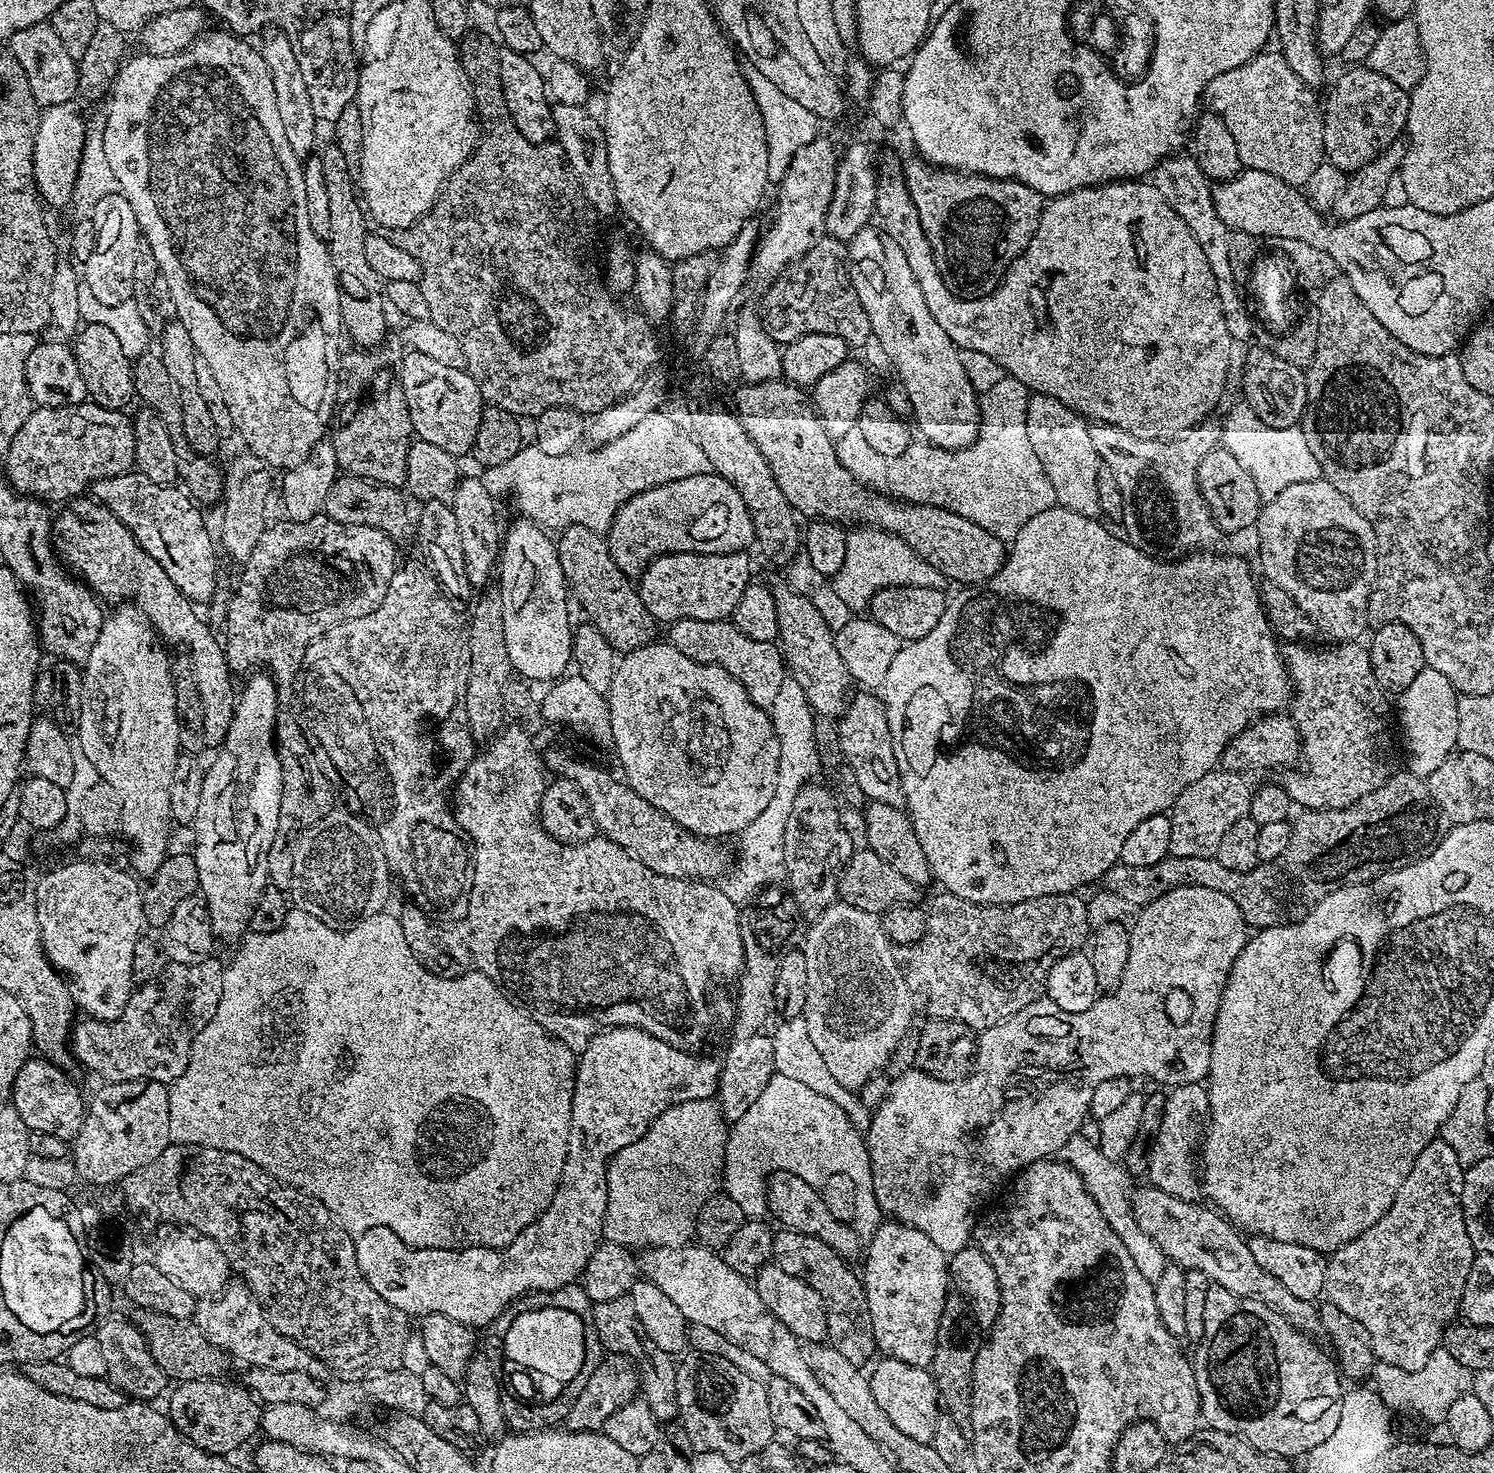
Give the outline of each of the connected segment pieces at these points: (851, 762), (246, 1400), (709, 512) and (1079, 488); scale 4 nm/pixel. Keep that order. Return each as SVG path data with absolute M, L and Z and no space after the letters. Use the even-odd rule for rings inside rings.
M860 690L860 693L849 699L848 707L843 716L839 717L838 725L841 736L843 763L852 767L856 775L856 784L865 792L869 801L903 805L904 791L900 785L898 758L894 754L890 722L886 718L886 706L879 695L872 690Z
M213 1378L210 1380L181 1380L175 1385L176 1389L172 1392L172 1397L168 1400L166 1415L172 1421L172 1425L179 1430L180 1435L188 1443L198 1446L207 1452L213 1452L216 1456L227 1457L228 1452L235 1448L240 1448L252 1435L261 1431L262 1405L253 1396L243 1383L227 1384L227 1379Z
M709 470L697 476L681 475L665 484L656 482L638 495L629 496L606 528L608 549L621 570L627 576L639 577L667 540L696 540L700 546L711 546L712 538L706 532L712 522L738 522L730 520L730 514L734 516L740 510L731 484L726 477Z
M1033 395L1028 401L1028 433L1030 444L1034 446L1034 452L1048 472L1056 504L1060 506L1084 506L1080 504L1099 505L1099 482L1102 475L1102 453L1100 454L1098 441L1093 436L1093 429L1089 421L1072 408L1068 408L1061 400L1053 396Z

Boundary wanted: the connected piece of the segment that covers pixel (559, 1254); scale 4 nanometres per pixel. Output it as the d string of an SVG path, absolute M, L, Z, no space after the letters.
M605 1028L603 1032L600 1032L597 1036L592 1037L592 1041L588 1043L586 1047L582 1049L578 1056L578 1063L576 1066L576 1085L574 1086L574 1090L572 1091L572 1135L568 1138L568 1157L566 1158L566 1162L564 1163L564 1170L560 1175L560 1186L557 1188L556 1192L552 1195L551 1202L548 1203L546 1207L544 1207L544 1211L537 1216L534 1222L530 1222L530 1226L526 1226L516 1237L514 1238L514 1242L510 1242L507 1246L502 1248L486 1248L483 1246L445 1246L443 1248L413 1248L412 1245L408 1244L402 1238L398 1238L398 1234L394 1234L394 1230L390 1230L386 1226L374 1226L370 1230L366 1230L362 1233L361 1236L355 1237L356 1241L356 1253L358 1254L358 1270L362 1270L362 1274L366 1278L366 1282L370 1282L370 1286L374 1286L374 1290L378 1290L378 1294L382 1294L382 1298L386 1298L386 1302L390 1302L390 1306L398 1306L398 1310L400 1312L407 1312L409 1314L415 1314L415 1312L420 1312L419 1314L427 1314L430 1312L441 1312L442 1314L450 1314L451 1317L458 1318L459 1321L462 1321L464 1324L468 1324L471 1328L477 1330L483 1330L487 1324L492 1324L495 1322L496 1319L499 1318L500 1315L504 1312L504 1307L507 1306L511 1300L516 1300L519 1296L524 1296L527 1292L556 1292L559 1288L564 1288L567 1284L572 1284L575 1282L577 1283L578 1277L583 1273L585 1266L587 1266L587 1262L590 1260L590 1256L594 1254L595 1248L600 1244L602 1241L602 1237L605 1235L606 1232L606 1221L608 1219L608 1162L612 1159L613 1156L616 1155L617 1152L620 1151L621 1148L624 1148L625 1145L631 1144L633 1140L636 1139L637 1136L644 1135L647 1132L648 1128L652 1123L657 1120L667 1108L672 1107L673 1104L681 1104L682 1102L686 1102L687 1100L697 1100L697 1099L707 1099L715 1097L716 1094L716 1083L720 1081L720 1073L722 1071L722 1064L719 1059L711 1060L708 1056L696 1056L700 1054L693 1054L691 1051L685 1050L680 1047L676 1047L673 1044L668 1044L665 1040L659 1040L657 1036L652 1036L648 1032L644 1031L643 1028Z

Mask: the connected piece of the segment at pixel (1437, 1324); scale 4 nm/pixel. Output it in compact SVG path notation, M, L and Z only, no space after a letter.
M1441 1138L1432 1140L1418 1154L1410 1174L1398 1186L1390 1202L1390 1210L1374 1222L1358 1238L1346 1242L1327 1257L1328 1269L1323 1295L1343 1312L1366 1326L1373 1343L1375 1359L1382 1364L1398 1366L1407 1372L1419 1372L1441 1347L1444 1329L1457 1319L1462 1290L1466 1290L1466 1274L1477 1254L1466 1234L1466 1218L1462 1210L1462 1186L1465 1165L1453 1146Z

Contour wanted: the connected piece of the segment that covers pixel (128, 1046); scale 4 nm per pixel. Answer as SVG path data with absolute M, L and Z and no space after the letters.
M196 958L191 962L176 962L159 969L150 980L145 980L133 991L128 1005L117 1020L85 1019L85 1024L77 1023L72 1029L70 1048L76 1056L92 1071L104 1076L105 1081L117 1080L157 1080L171 1085L186 1070L190 1050L198 1030L214 1018L222 994L225 965L213 958Z

